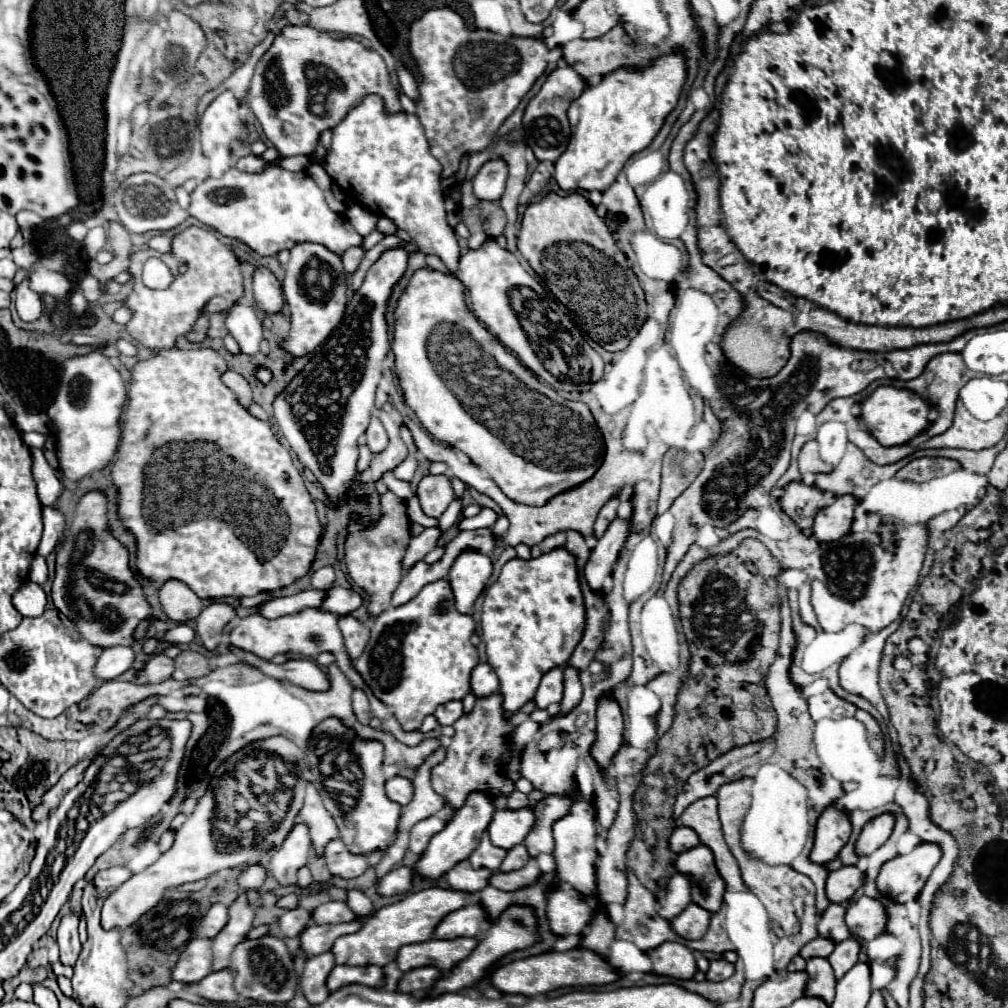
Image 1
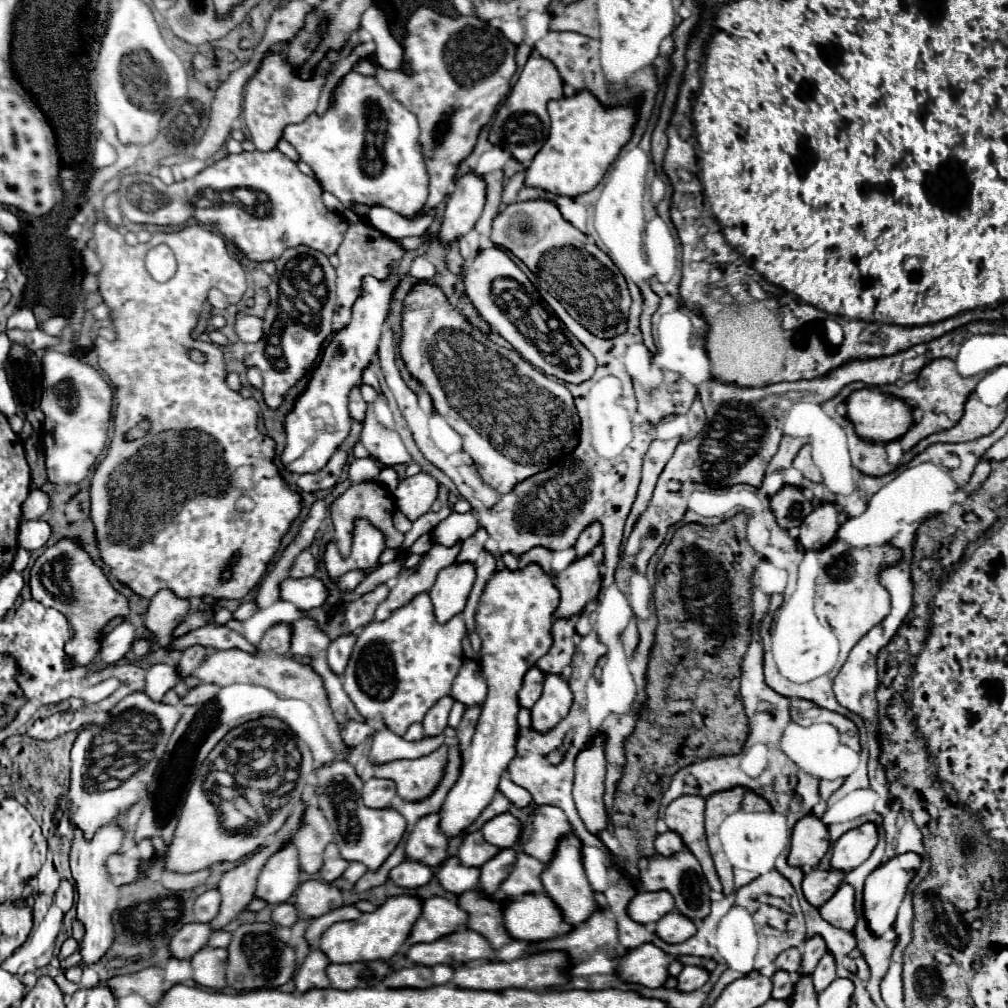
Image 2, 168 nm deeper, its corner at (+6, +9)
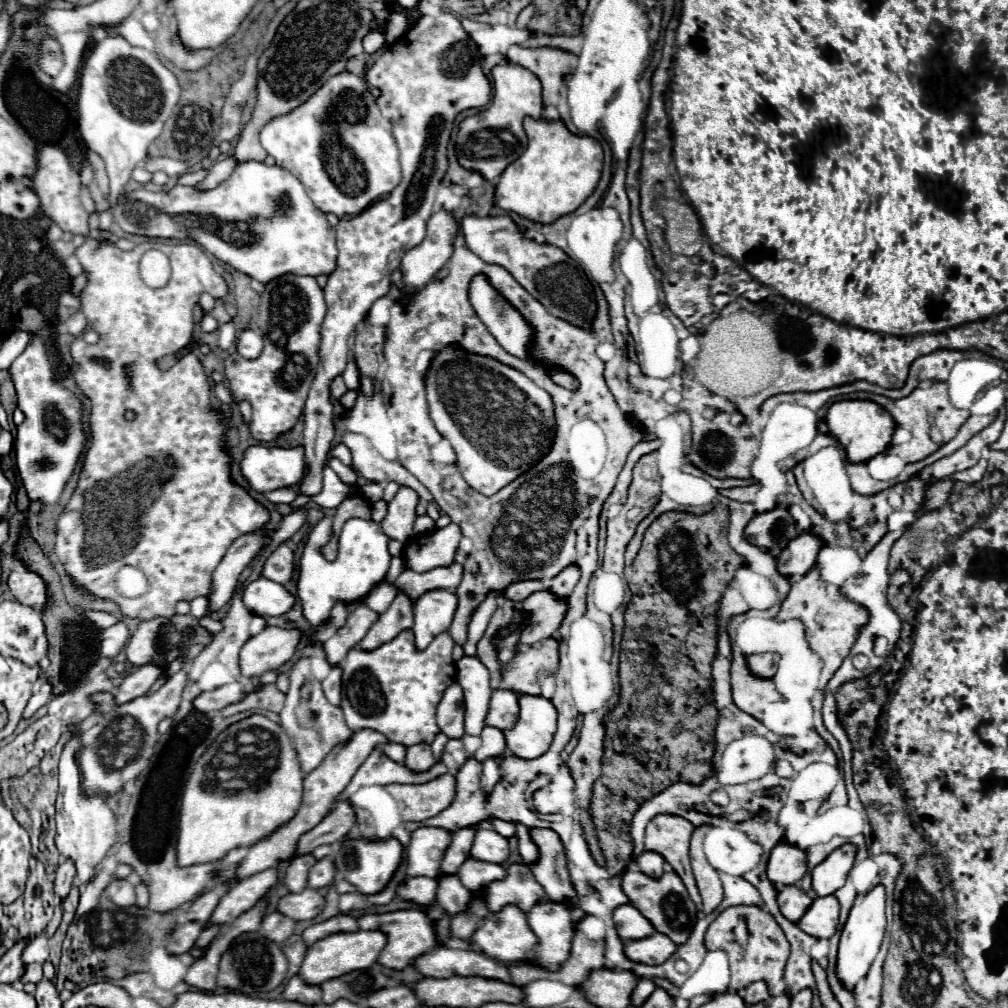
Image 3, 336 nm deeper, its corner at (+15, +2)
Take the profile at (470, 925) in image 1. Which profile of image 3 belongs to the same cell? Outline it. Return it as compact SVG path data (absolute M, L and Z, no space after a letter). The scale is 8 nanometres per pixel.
M408 908L408 910L388 912L388 914L364 914L358 918L358 926L362 930L382 930L388 934L388 950L382 950L378 964L392 970L406 968L408 964L412 964L416 956L422 956L424 952L428 952L430 948L436 948L438 944L434 924L428 918L428 914L420 908Z

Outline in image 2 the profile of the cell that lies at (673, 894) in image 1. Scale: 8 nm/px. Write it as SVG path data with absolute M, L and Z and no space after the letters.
M659 891L659 893L637 893L629 901L629 905L627 905L629 917L633 921L641 921L641 925L655 923L663 915L671 913L673 909L675 909L673 897L667 891Z

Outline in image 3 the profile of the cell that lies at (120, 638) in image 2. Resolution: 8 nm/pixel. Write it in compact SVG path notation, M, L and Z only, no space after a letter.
M118 622L106 630L102 630L102 642L100 642L100 654L106 658L116 658L118 652L128 642L128 628L124 622Z

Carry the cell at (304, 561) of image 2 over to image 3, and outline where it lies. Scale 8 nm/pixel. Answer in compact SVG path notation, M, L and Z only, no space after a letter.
M280 544L272 556L266 560L266 572L262 572L262 576L266 574L268 580L274 580L278 584L288 584L292 574L294 574L294 554L286 544Z

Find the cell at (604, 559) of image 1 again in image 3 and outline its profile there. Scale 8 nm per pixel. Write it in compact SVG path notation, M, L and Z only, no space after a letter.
M542 590L528 596L528 600L518 604L518 608L532 614L530 624L522 632L520 644L534 644L550 638L560 628L568 612L568 598L560 598L550 590Z

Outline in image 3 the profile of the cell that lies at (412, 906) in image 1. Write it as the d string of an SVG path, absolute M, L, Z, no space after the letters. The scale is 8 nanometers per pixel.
M356 930L356 932L330 934L308 948L298 974L306 984L322 984L324 980L348 974L352 970L372 968L378 962L378 956L380 956L382 948L386 946L386 940L388 940L388 936L382 930Z

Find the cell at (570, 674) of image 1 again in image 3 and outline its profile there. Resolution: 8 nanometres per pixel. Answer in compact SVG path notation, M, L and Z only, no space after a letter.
M520 696L520 718L512 730L506 730L506 744L508 750L520 758L536 758L548 750L552 744L552 736L556 732L556 708L550 700L542 696Z

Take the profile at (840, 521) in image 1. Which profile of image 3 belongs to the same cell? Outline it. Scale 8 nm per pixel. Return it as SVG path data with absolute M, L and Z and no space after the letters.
M802 532L796 536L778 556L778 570L784 576L806 574L812 566L816 566L818 552L822 548L822 538L814 532Z

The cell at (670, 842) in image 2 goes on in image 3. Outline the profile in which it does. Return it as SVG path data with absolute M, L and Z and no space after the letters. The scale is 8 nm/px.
M646 850L638 856L638 866L644 874L648 874L650 878L660 878L664 868L666 868L666 860L662 854L658 852L652 852L652 850Z

